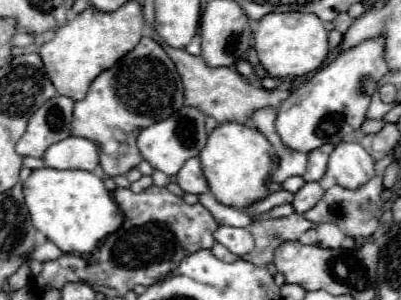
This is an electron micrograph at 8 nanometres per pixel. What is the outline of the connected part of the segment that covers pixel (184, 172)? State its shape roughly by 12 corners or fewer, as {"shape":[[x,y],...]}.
{"shape":[[192,157],[176,175],[186,193],[208,191],[200,159]]}

